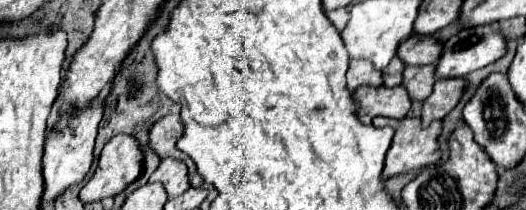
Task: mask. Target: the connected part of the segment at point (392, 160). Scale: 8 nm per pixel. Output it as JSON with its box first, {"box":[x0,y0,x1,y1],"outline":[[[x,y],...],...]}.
{"box":[373,116,441,182],"outline":[[[377,116],[373,118],[373,126],[381,128],[381,126],[391,126],[395,130],[391,148],[387,150],[387,158],[385,158],[385,168],[383,168],[383,182],[399,176],[399,174],[407,174],[407,172],[421,172],[423,168],[429,168],[431,164],[435,164],[439,160],[439,148],[437,148],[437,136],[441,132],[441,122],[431,122],[427,128],[421,126],[421,118],[403,118],[403,120],[391,120],[385,116]]]}

